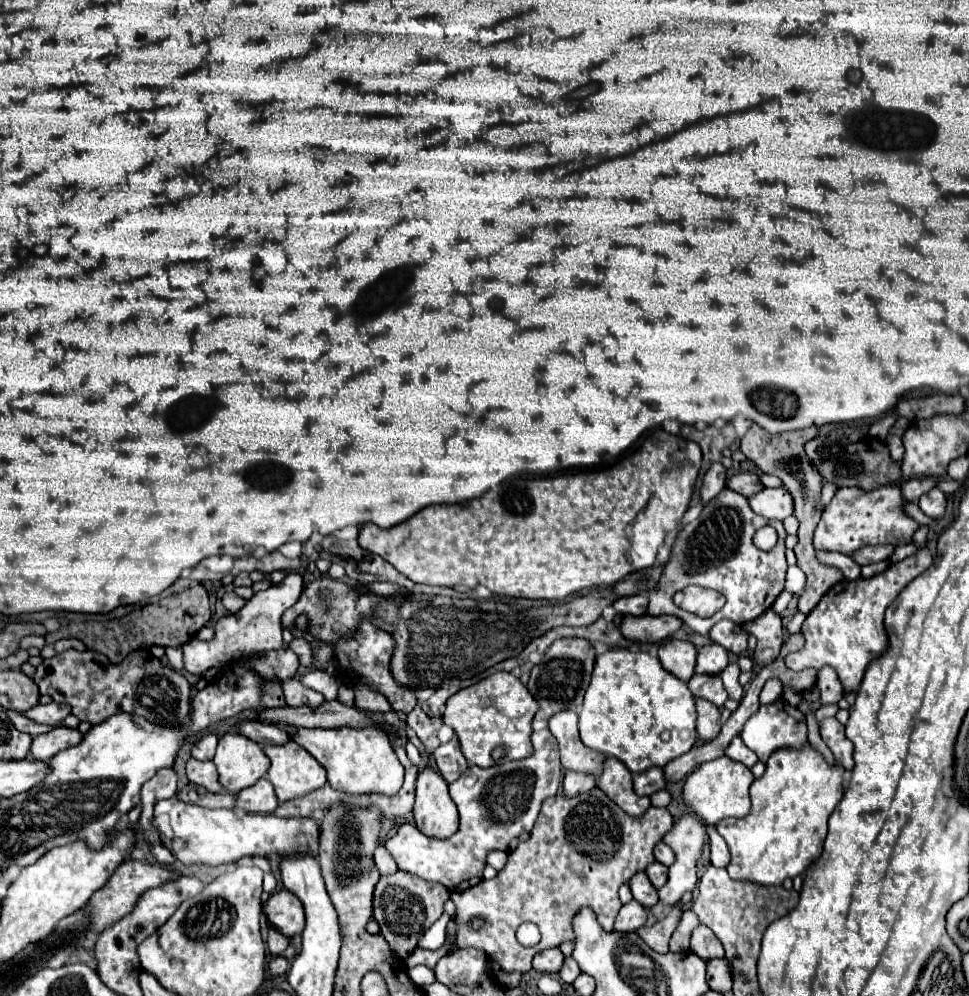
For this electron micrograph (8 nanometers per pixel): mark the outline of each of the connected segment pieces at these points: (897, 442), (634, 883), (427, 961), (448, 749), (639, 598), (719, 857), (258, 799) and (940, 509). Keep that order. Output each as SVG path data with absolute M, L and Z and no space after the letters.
M889 434L887 437L887 445L890 451L891 458L895 461L902 461L905 452L902 438L896 435Z
M637 872L637 874L629 880L629 888L631 888L633 898L635 898L641 906L645 906L645 908L655 906L657 900L659 900L655 886L649 882L649 878L647 878L645 872Z
M417 948L409 958L407 958L407 966L417 966L417 964L425 964L429 968L433 968L437 964L437 960L441 958L441 952L437 956L437 952L431 952L431 950L423 950L423 948Z
M455 736L447 744L441 744L437 748L433 752L433 758L435 758L435 764L437 764L439 772L441 772L441 776L447 782L455 782L461 776L461 772L467 768L467 760L461 754L459 740Z
M643 594L617 598L617 600L613 602L613 608L615 608L619 614L631 614L631 616L643 616L643 614L645 614L645 606L647 606L647 596L643 596Z
M709 826L709 840L711 840L711 864L715 868L727 868L731 854L725 840L719 836L719 832L713 826Z
M261 778L253 788L241 790L235 796L235 808L243 810L247 814L273 814L273 810L279 806L275 798L273 786L267 782L267 778Z
M933 488L919 498L919 508L931 518L941 518L945 512L945 494L939 488Z

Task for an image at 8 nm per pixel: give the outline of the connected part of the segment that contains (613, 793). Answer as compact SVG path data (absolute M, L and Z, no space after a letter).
M617 758L605 760L605 768L601 778L597 778L597 786L631 816L641 816L651 806L647 796L637 796L633 792L633 776Z

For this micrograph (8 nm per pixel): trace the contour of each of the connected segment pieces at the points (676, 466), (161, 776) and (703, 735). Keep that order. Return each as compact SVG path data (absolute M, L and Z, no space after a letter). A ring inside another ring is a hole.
M657 430L649 434L633 454L603 470L543 478L509 478L469 504L427 506L407 522L387 530L375 524L363 524L357 542L361 548L385 558L413 582L431 586L463 584L467 588L483 584L499 596L565 600L585 588L601 584L613 586L629 572L649 568L655 562L657 548L663 544L665 534L679 528L677 520L689 508L699 466L701 448L695 442ZM619 470L627 474L623 484L615 480Z
M161 768L155 772L155 776L145 782L143 790L141 790L141 804L143 804L143 812L141 812L141 820L139 826L145 830L147 842L149 844L157 844L159 838L155 838L155 834L151 834L151 814L153 814L153 806L163 800L163 798L173 798L177 792L177 774L175 768Z
M695 700L697 704L697 734L701 740L713 740L721 732L721 712L707 700Z

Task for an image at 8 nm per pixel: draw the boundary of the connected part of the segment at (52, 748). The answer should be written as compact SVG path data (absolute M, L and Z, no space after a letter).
M55 728L43 736L35 736L31 744L31 754L37 760L47 762L53 754L61 752L63 748L71 748L81 742L81 732L79 730L67 730L67 728Z

